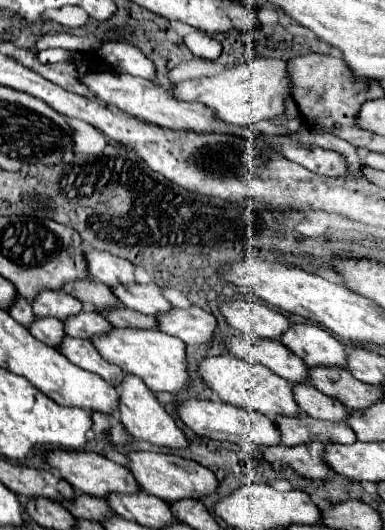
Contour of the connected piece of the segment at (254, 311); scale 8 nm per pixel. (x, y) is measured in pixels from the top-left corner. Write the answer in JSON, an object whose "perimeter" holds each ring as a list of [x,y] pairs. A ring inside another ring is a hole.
{"perimeter":[[[230,301],[222,303],[222,315],[228,325],[236,331],[256,333],[264,339],[278,339],[286,329],[290,329],[288,317],[272,307],[264,307],[254,301]]]}

